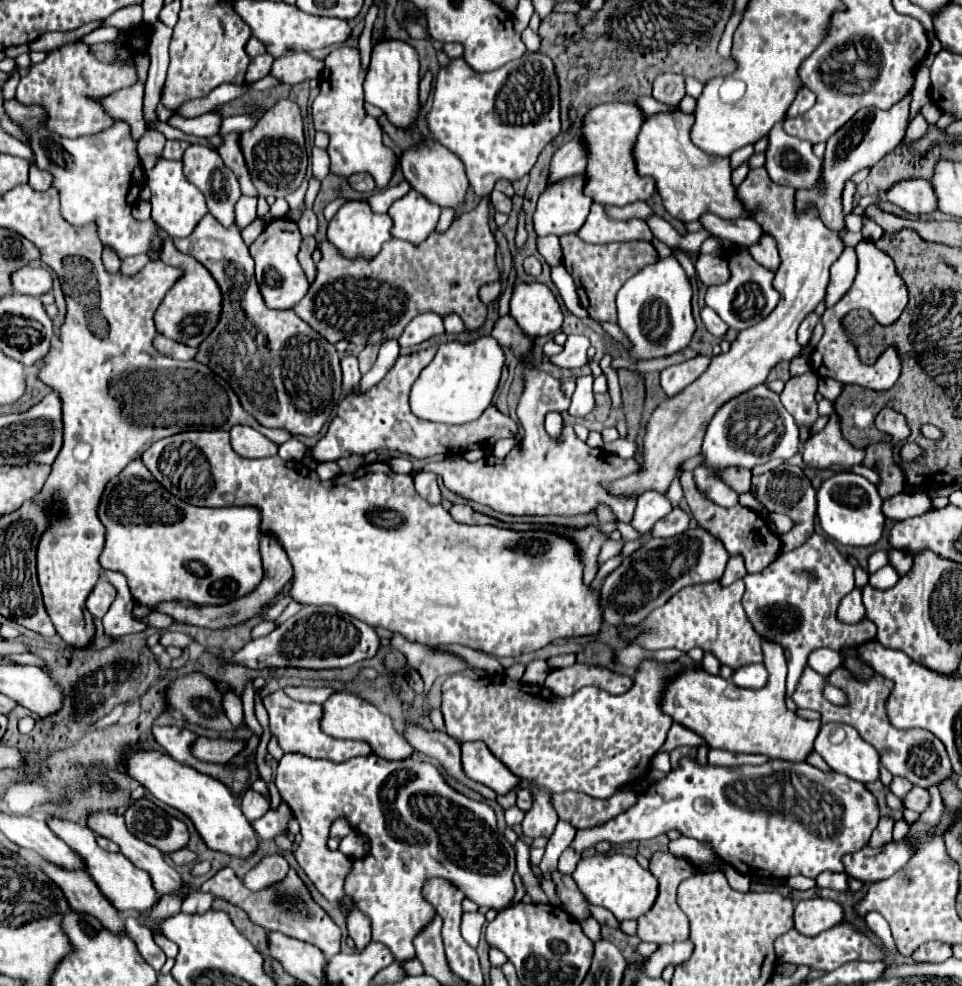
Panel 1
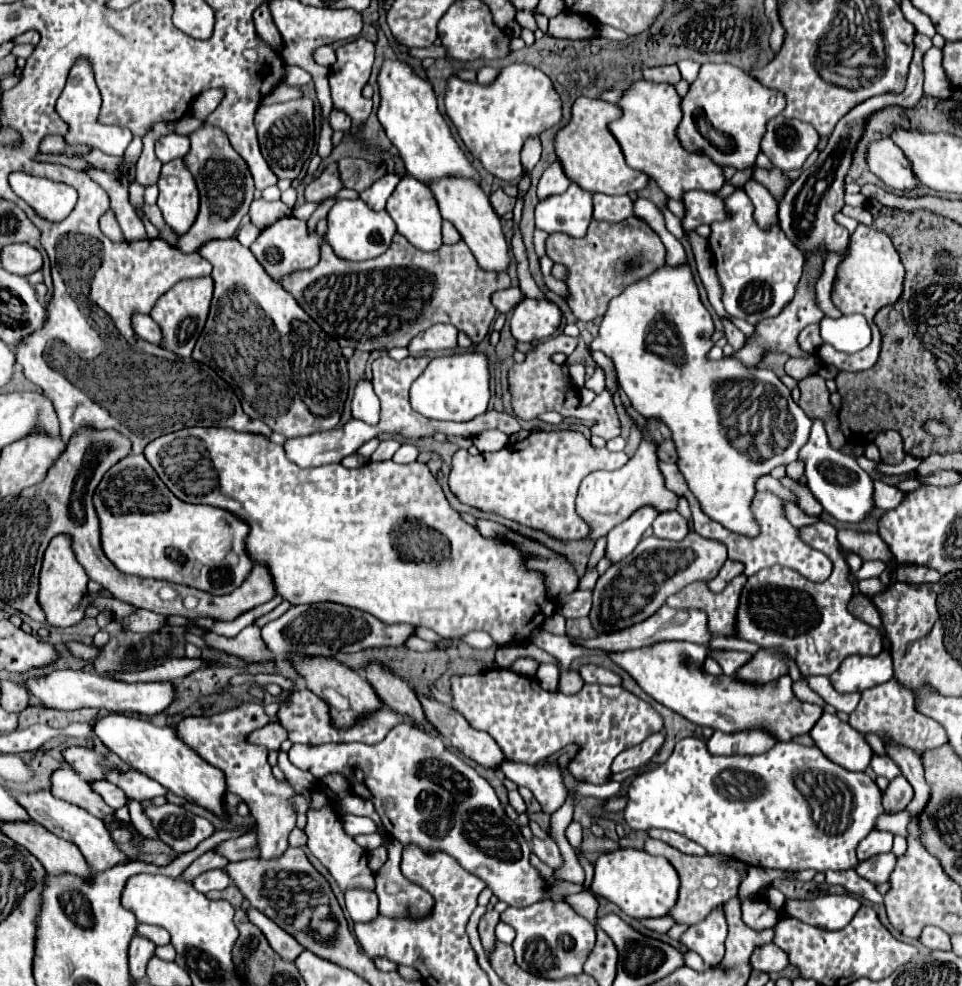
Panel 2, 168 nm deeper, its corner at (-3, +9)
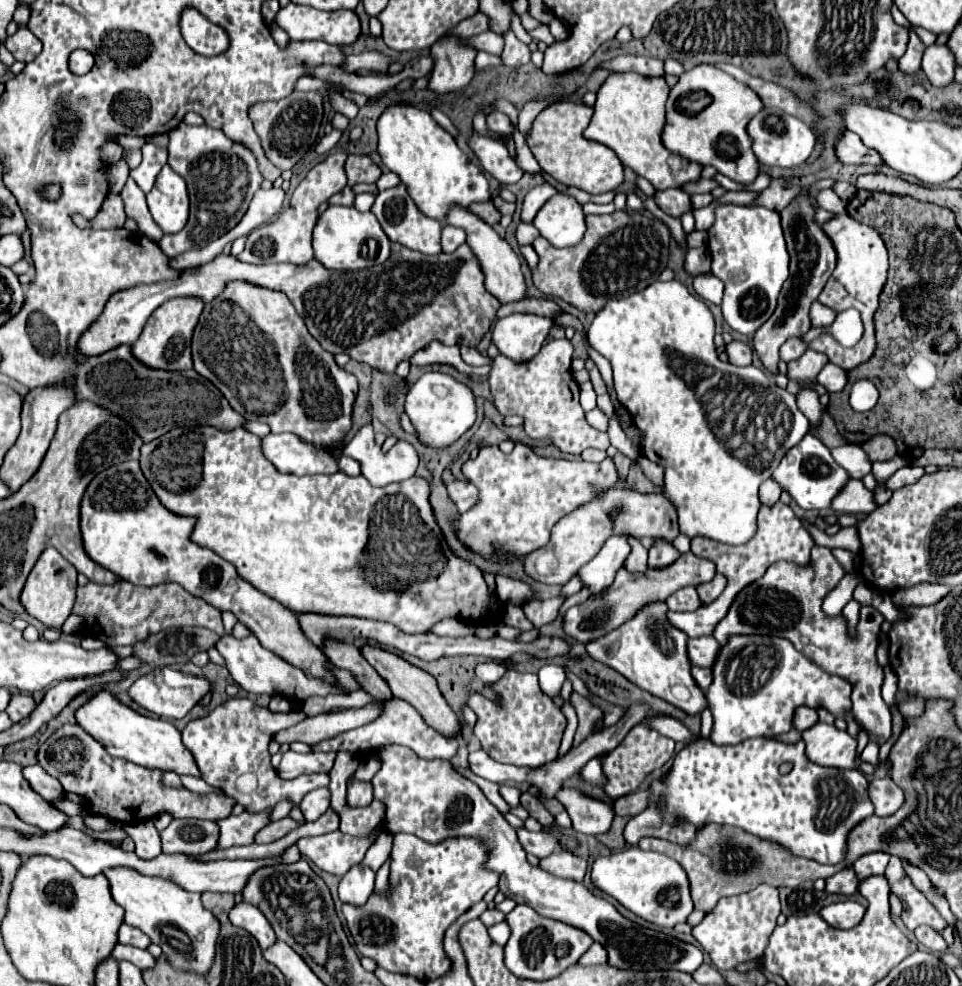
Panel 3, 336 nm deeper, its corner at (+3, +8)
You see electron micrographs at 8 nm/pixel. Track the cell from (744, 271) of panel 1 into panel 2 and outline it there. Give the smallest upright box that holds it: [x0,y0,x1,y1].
[709,190,803,324]

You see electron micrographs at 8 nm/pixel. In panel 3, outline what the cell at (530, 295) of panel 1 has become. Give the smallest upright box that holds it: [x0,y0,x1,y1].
[491,313,553,363]

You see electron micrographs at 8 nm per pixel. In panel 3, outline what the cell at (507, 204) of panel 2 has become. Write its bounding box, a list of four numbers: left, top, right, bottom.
[469,203,501,225]

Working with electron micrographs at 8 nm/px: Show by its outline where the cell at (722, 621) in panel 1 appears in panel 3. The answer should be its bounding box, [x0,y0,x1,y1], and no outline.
[665,587,701,611]

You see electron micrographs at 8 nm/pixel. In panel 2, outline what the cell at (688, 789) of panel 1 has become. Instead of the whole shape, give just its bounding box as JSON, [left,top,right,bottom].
[625,738,883,872]

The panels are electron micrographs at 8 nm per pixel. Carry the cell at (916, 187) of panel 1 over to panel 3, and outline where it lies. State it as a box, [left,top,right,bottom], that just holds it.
[835,129,881,165]

